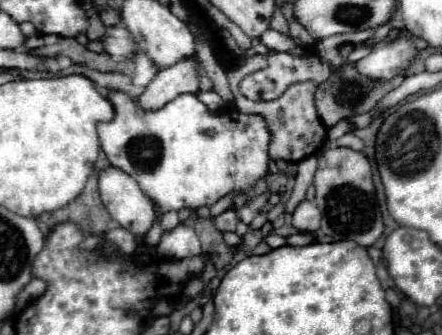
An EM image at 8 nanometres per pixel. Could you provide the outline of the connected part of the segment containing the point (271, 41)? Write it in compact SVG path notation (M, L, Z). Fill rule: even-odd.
M274 29L264 31L260 39L262 39L262 43L264 43L266 47L270 47L270 49L274 49L274 51L288 51L288 53L292 53L292 55L302 55L302 53L304 53L304 49L302 49L300 45L296 45L296 43L292 41L292 37L286 37L286 35L282 35L282 33L274 31Z

